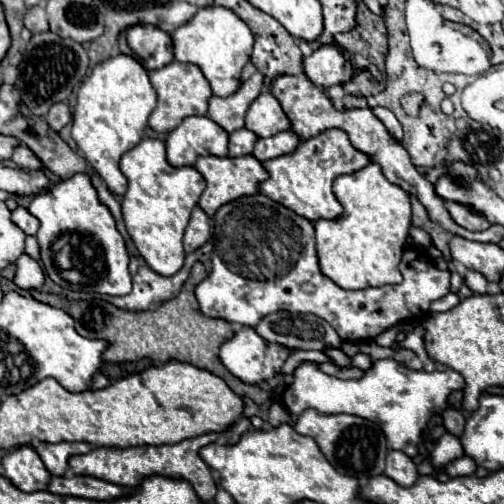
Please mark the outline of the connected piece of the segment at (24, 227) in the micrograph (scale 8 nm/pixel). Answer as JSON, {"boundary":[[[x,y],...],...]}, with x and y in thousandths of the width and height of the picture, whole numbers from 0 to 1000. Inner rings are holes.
{"boundary":[[[36,409],[36,413],[24,421],[24,440],[28,440],[48,464],[56,464],[56,468],[71,468],[75,448],[79,448],[79,440],[75,440],[52,413],[44,413],[44,409]]]}

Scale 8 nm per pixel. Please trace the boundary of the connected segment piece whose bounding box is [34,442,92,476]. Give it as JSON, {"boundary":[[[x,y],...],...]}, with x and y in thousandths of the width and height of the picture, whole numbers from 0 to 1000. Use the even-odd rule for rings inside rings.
{"boundary":[[[75,877],[67,893],[83,909],[99,940],[127,944],[135,933],[135,913],[151,901],[175,901],[183,893],[183,881],[175,877],[119,877],[119,881]]]}

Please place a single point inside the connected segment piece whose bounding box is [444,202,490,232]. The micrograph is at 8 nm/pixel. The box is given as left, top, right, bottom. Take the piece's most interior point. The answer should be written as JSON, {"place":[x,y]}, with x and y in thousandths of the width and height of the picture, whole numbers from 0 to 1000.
{"place":[927,435]}

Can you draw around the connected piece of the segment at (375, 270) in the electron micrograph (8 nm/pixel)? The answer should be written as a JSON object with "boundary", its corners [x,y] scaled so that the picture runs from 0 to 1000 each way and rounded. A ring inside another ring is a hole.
{"boundary":[[[730,325],[726,333],[687,345],[663,357],[663,385],[671,401],[683,409],[679,429],[667,437],[631,437],[623,440],[627,452],[627,496],[631,496],[631,520],[643,548],[651,548],[659,560],[667,560],[683,575],[710,575],[730,567],[766,567],[766,563],[794,563],[798,544],[790,536],[798,492],[810,472],[813,456],[813,389],[794,369],[770,361],[754,337],[750,325]]]}

